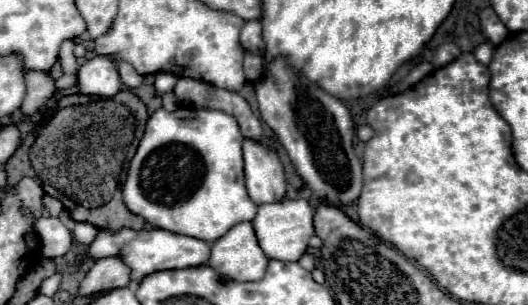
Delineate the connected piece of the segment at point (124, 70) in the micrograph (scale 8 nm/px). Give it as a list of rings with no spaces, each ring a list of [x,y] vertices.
[[[121,61],[119,63],[119,75],[121,75],[121,79],[123,79],[123,83],[127,85],[127,87],[139,87],[141,83],[143,83],[143,79],[145,77],[141,77],[129,63],[125,63],[125,61]]]

